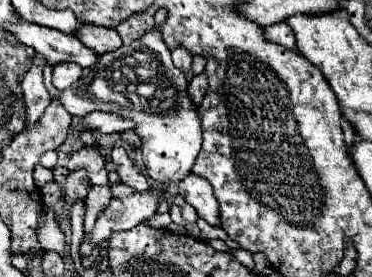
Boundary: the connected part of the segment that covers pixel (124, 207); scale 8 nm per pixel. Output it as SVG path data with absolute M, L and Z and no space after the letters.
M159 190L133 192L131 196L125 196L125 198L111 198L109 206L99 214L93 230L83 236L83 242L79 246L81 260L91 256L93 248L109 240L113 232L131 230L137 224L141 224L145 218L153 216L157 210L159 198L163 198Z

